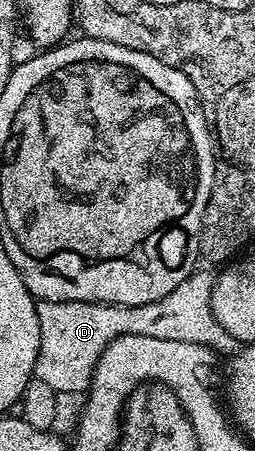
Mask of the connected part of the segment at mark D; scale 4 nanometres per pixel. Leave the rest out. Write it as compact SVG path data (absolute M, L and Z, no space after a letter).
M197 269L192 272L178 289L170 289L166 297L158 301L150 301L141 307L119 307L113 303L83 303L82 301L54 301L39 300L36 304L38 315L38 357L36 358L35 378L46 381L50 389L54 389L61 396L68 395L71 391L87 392L92 383L92 374L96 368L96 362L102 357L104 350L119 335L141 335L142 337L162 337L166 341L190 341L194 345L206 345L217 353L232 353L237 350L236 340L231 339L218 325L218 321L212 312L212 284L213 272Z

